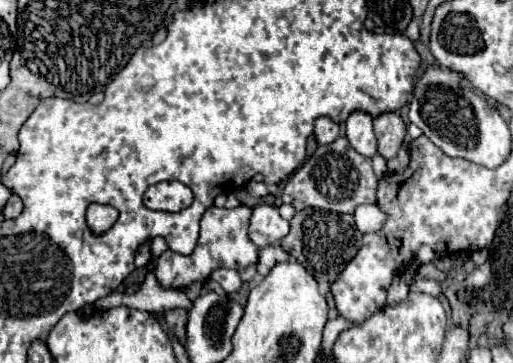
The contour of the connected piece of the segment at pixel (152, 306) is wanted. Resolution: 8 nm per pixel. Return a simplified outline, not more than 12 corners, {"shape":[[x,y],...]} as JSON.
{"shape":[[149,272],[134,294],[110,294],[96,308],[142,312],[190,308],[182,290],[160,286]]}

